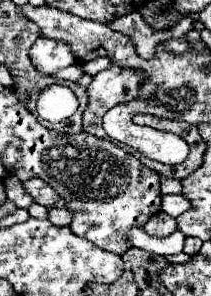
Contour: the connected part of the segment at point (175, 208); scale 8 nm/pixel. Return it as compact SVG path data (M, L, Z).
M162 196L162 212L166 212L172 218L182 216L182 212L190 210L190 200L184 196Z

